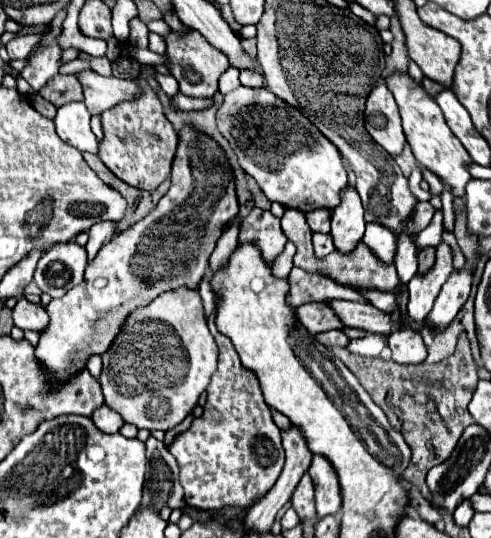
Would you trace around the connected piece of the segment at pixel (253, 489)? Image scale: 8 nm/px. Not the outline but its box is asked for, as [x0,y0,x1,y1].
[169,312,285,510]

